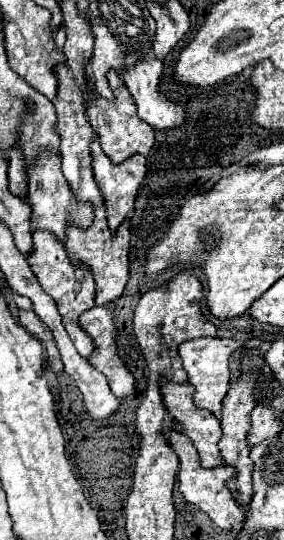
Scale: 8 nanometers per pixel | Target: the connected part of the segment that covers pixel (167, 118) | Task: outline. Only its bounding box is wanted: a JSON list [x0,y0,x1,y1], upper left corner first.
[125,56,185,130]

